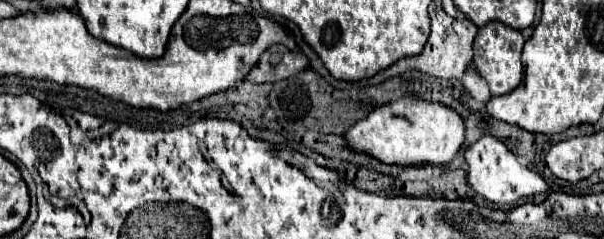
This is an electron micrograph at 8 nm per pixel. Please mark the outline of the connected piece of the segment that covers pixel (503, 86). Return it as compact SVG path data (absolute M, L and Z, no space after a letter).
M491 21L485 27L479 29L475 41L473 41L473 63L479 69L479 73L485 77L491 95L501 95L501 93L509 93L513 91L519 83L521 83L521 49L525 45L525 37L513 29L507 27L499 21Z

